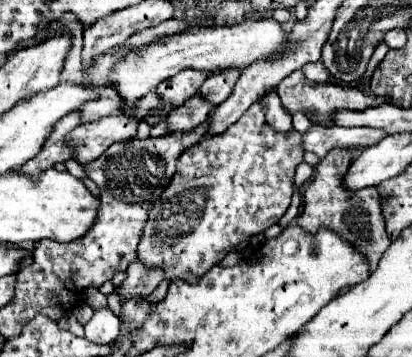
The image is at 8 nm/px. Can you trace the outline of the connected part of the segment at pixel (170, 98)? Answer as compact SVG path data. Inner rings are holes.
M181 70L181 74L175 74L171 80L161 82L161 86L157 86L157 94L163 98L165 104L163 116L167 116L169 110L181 106L193 94L197 94L205 78L207 74L201 70Z

